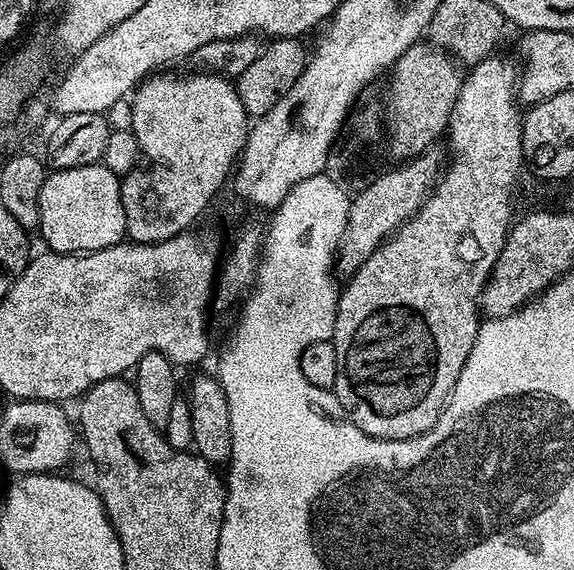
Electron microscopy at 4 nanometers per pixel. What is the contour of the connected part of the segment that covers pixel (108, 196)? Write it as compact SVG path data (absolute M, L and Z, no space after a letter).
M102 163L94 165L87 165L86 167L70 167L69 169L58 169L49 172L45 176L42 183L42 191L40 192L40 228L38 230L39 236L44 236L44 241L49 250L54 253L97 253L100 249L105 249L111 245L121 244L125 240L126 234L124 228L126 227L126 215L122 211L122 195L120 194L121 178L114 172L107 169Z

